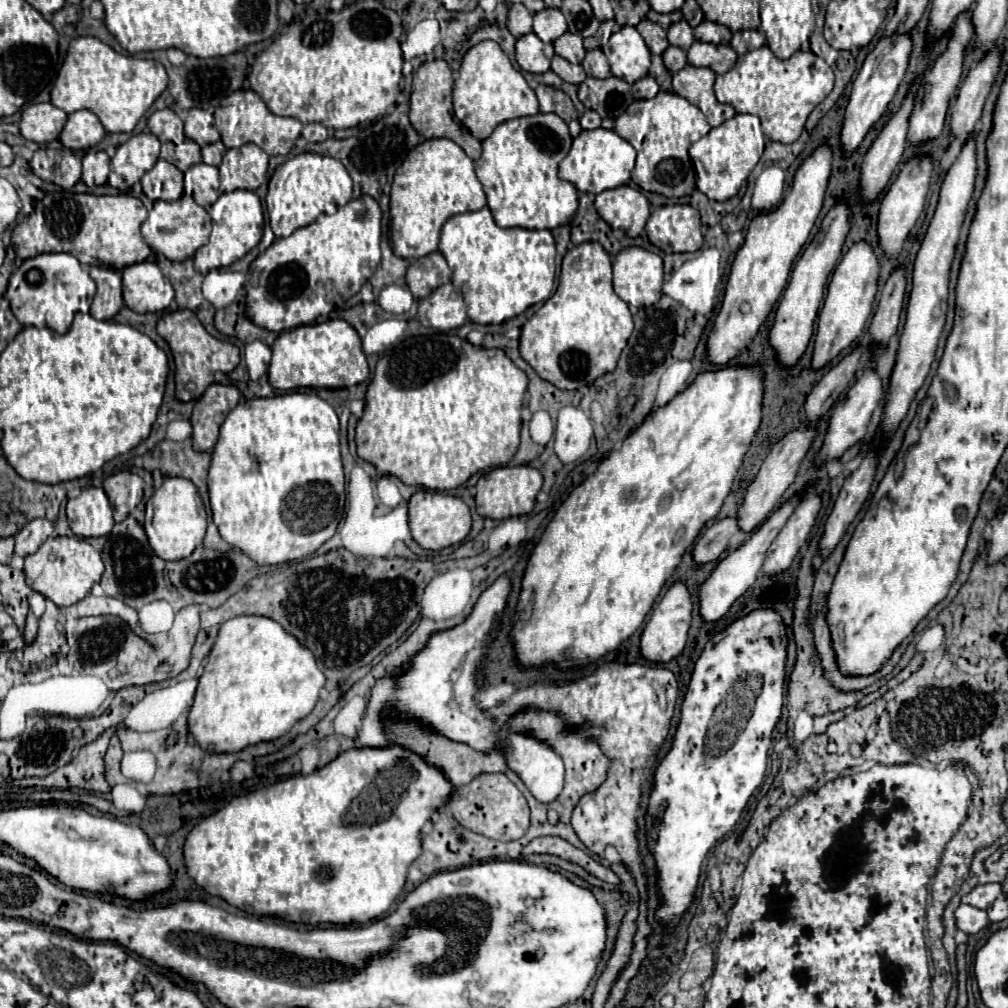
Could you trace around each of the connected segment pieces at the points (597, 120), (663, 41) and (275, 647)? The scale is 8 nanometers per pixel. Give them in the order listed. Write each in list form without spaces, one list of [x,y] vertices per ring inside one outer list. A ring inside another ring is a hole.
[[[586,111],[582,117],[580,117],[580,125],[582,125],[582,129],[596,129],[596,127],[600,127],[600,123],[602,123],[602,117],[596,113],[596,111]]]
[[[642,19],[642,21],[636,25],[636,29],[638,29],[640,35],[644,37],[648,49],[650,49],[652,53],[656,53],[656,55],[662,55],[664,49],[670,45],[668,39],[666,39],[666,31],[664,31],[658,23],[652,23],[652,21],[648,21],[648,19]]]
[[[256,615],[228,619],[208,655],[204,671],[198,679],[198,691],[188,715],[188,729],[194,741],[208,753],[236,753],[260,741],[272,741],[286,735],[292,725],[304,719],[318,701],[326,679],[312,659],[312,653],[288,635],[280,623]]]

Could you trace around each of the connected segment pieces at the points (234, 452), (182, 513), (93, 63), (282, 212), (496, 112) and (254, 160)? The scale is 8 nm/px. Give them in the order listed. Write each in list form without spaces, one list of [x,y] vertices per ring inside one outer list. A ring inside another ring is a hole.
[[[286,393],[266,399],[248,399],[244,403],[238,403],[226,417],[226,421],[220,427],[220,439],[212,451],[212,463],[208,471],[208,493],[210,493],[210,507],[212,507],[212,519],[222,535],[224,541],[228,541],[232,547],[238,547],[242,553],[246,553],[252,561],[258,565],[278,565],[286,561],[296,561],[310,557],[318,551],[322,543],[326,543],[334,533],[344,513],[344,469],[342,469],[342,457],[340,457],[340,425],[336,411],[318,395],[308,393]]]
[[[168,477],[146,502],[143,527],[152,551],[166,561],[184,559],[202,545],[206,533],[206,509],[196,485],[184,477]]]
[[[76,37],[68,47],[58,79],[52,89],[52,103],[66,113],[90,109],[98,115],[108,133],[132,131],[150,105],[162,95],[168,75],[162,63],[116,53],[96,37]]]
[[[300,153],[294,159],[282,163],[270,179],[266,195],[270,227],[276,237],[288,237],[296,229],[314,223],[316,217],[326,211],[328,205],[342,207],[350,199],[352,199],[352,179],[338,159],[316,153]]]
[[[482,41],[464,55],[460,77],[454,83],[454,115],[462,121],[464,127],[468,127],[468,131],[476,139],[484,141],[502,121],[536,113],[536,93],[528,87],[522,73],[512,67],[508,55],[496,41]]]
[[[248,143],[238,149],[228,149],[218,169],[222,193],[236,189],[256,191],[266,181],[268,155],[258,145]]]

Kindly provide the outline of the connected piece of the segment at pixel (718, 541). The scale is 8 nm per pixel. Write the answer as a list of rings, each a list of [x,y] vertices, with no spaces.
[[[726,517],[722,521],[716,521],[710,525],[702,537],[694,545],[694,561],[696,563],[710,563],[722,555],[722,551],[728,547],[728,539],[738,533],[738,519],[736,517]]]

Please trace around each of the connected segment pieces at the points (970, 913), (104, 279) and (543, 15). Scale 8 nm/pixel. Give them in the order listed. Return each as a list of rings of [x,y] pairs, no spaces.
[[[960,905],[956,911],[956,921],[958,921],[958,929],[972,935],[978,933],[980,929],[984,929],[988,925],[988,915],[986,911],[972,907],[972,905]]]
[[[90,267],[98,291],[90,307],[94,319],[112,319],[122,309],[122,277],[118,271],[108,267]]]
[[[542,9],[534,15],[534,33],[544,43],[554,43],[566,33],[566,19],[560,9]]]

